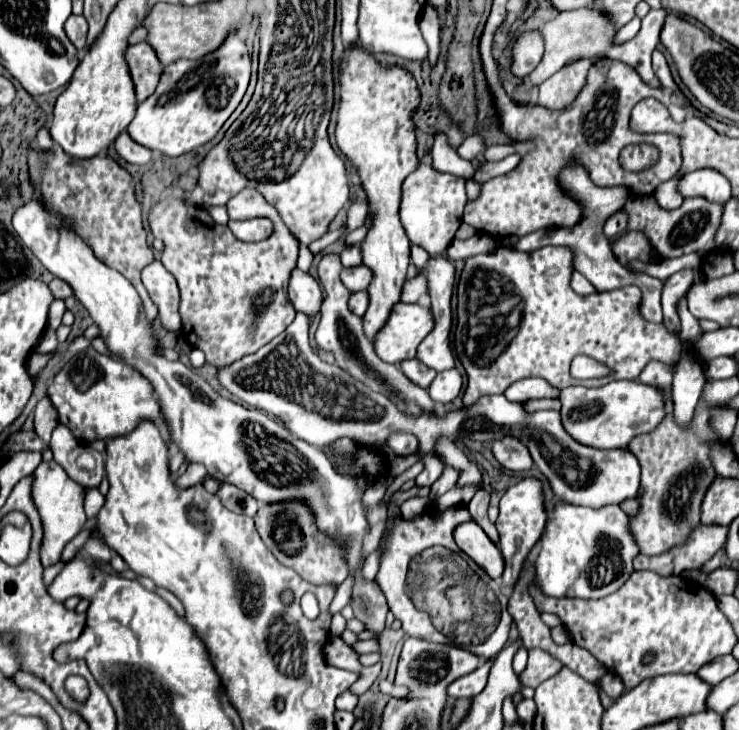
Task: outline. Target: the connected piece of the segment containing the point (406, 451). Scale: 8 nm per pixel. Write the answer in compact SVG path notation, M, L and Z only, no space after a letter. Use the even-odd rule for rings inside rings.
M391 435L391 439L387 439L387 445L401 457L419 453L419 443L413 435Z

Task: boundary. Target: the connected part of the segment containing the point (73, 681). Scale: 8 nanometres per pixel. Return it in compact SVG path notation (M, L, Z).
M69 675L67 681L65 681L65 689L67 689L67 693L69 693L75 701L79 701L79 703L83 703L83 701L89 697L87 681L85 681L83 677L79 677L79 675Z

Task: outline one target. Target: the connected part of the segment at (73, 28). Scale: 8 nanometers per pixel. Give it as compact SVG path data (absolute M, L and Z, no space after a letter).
M71 15L65 23L65 33L67 37L73 41L73 45L83 51L85 49L85 43L87 43L87 21L83 15Z

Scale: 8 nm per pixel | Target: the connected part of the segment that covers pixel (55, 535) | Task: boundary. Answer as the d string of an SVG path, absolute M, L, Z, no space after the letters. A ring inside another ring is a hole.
M54 460L42 461L33 475L35 475L33 499L39 509L43 531L45 531L43 545L41 545L41 563L49 567L61 559L67 541L71 541L85 527L85 511L83 511L85 489L73 479L69 479L65 470Z

